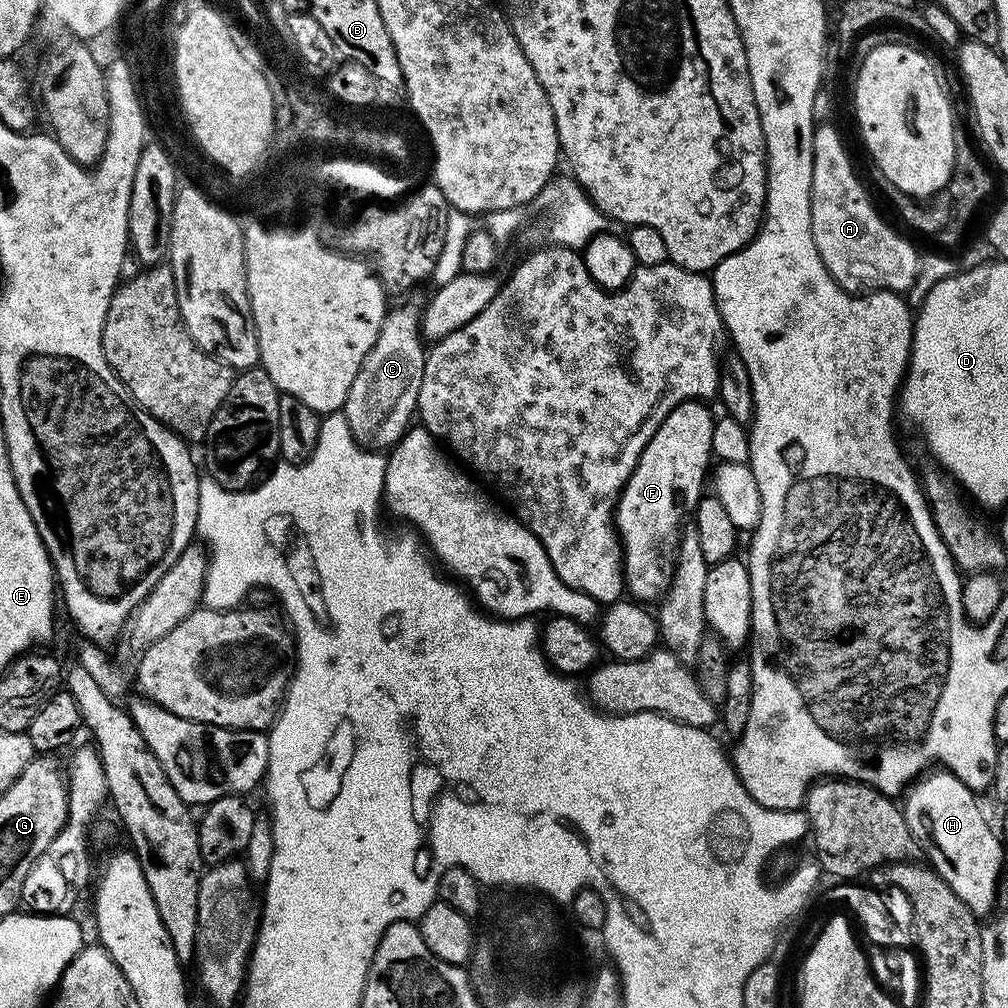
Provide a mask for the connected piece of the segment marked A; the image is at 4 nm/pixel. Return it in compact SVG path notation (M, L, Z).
M824 122L817 127L812 139L814 150L814 178L812 179L812 233L814 246L818 246L818 254L830 270L834 282L847 292L863 294L866 292L898 292L907 293L915 282L918 253L912 249L908 240L903 240L882 217L876 213L874 205L868 201L856 172L852 169L852 160L844 149L844 140L832 122Z

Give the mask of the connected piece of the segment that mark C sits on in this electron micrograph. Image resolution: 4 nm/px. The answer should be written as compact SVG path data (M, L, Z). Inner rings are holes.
M393 307L384 318L384 325L362 366L358 370L358 378L354 378L354 386L350 386L350 394L346 394L346 402L343 406L343 414L354 438L364 448L373 450L388 450L393 444L397 444L403 438L410 421L416 412L418 402L418 390L422 386L422 374L424 373L424 357L426 344L422 339L420 330L421 313L412 308Z

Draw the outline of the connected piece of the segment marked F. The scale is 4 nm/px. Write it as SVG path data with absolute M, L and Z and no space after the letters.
M687 400L679 404L674 410L670 410L670 414L666 414L666 418L662 422L662 426L658 426L658 430L650 438L650 442L646 442L646 446L642 450L642 454L638 458L638 462L634 466L634 470L630 474L630 478L625 482L623 490L616 497L616 510L614 513L614 531L620 541L622 549L622 571L624 574L624 586L627 595L637 602L653 602L659 601L672 585L672 576L676 572L676 554L680 551L680 538L682 529L685 527L684 519L691 517L696 511L696 503L699 502L704 488L704 475L709 475L710 466L708 468L708 460L713 459L712 439L714 438L714 426L716 420L712 412L708 409L709 405L702 400Z

